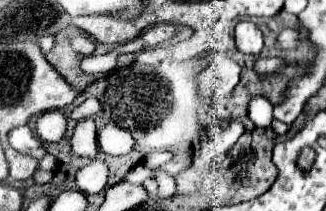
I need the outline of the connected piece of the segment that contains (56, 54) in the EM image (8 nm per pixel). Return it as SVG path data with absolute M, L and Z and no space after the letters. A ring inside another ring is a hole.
M69 24L67 28L59 30L55 34L55 48L51 52L45 54L47 62L55 66L55 70L67 78L67 82L79 90L87 88L91 82L97 80L97 74L85 74L81 68L79 68L79 62L81 62L81 54L77 54L73 48L71 48L71 40L81 34L79 28L75 28L73 24Z

